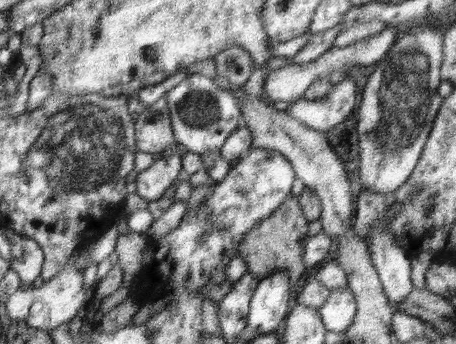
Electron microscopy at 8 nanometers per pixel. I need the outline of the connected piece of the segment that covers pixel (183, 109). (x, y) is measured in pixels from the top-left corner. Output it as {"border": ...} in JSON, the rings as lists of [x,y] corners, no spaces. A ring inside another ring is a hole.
{"border":[[[189,74],[166,93],[166,102],[176,143],[199,155],[220,150],[242,119],[233,91],[218,88],[214,80],[202,74]]]}

